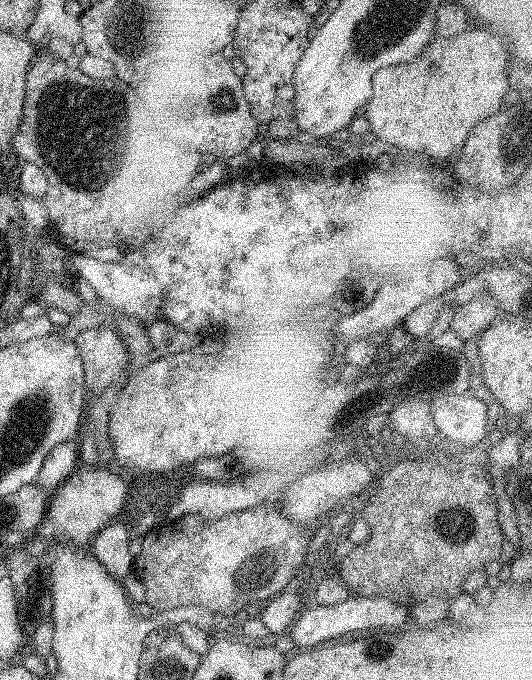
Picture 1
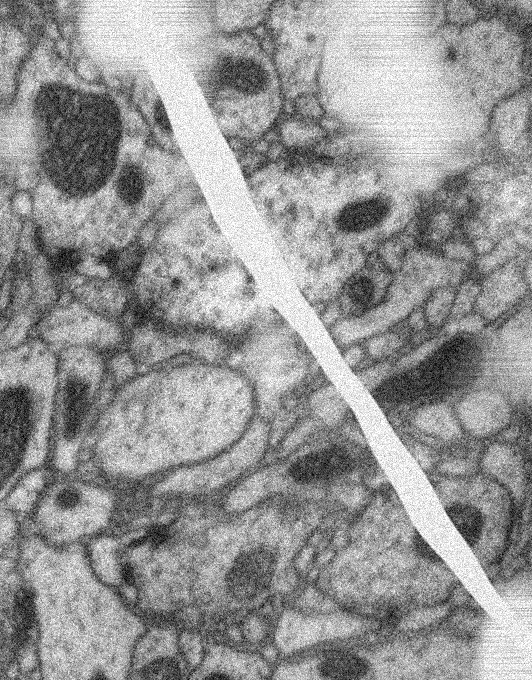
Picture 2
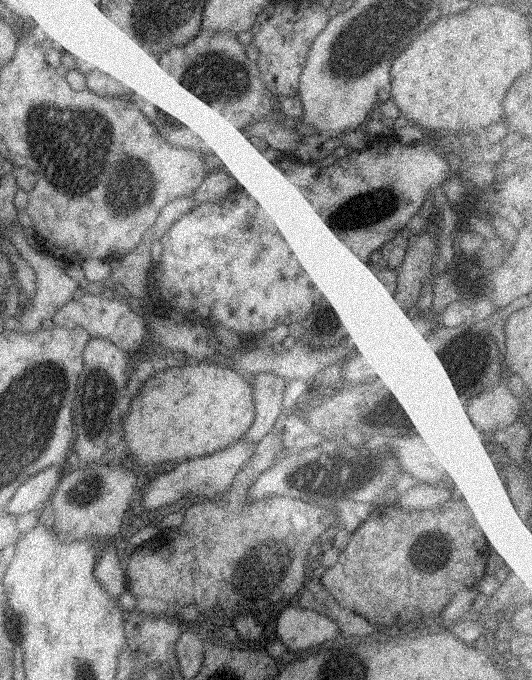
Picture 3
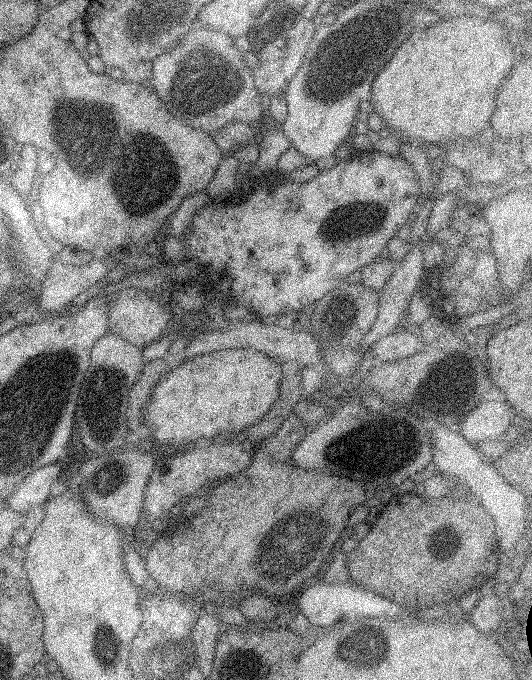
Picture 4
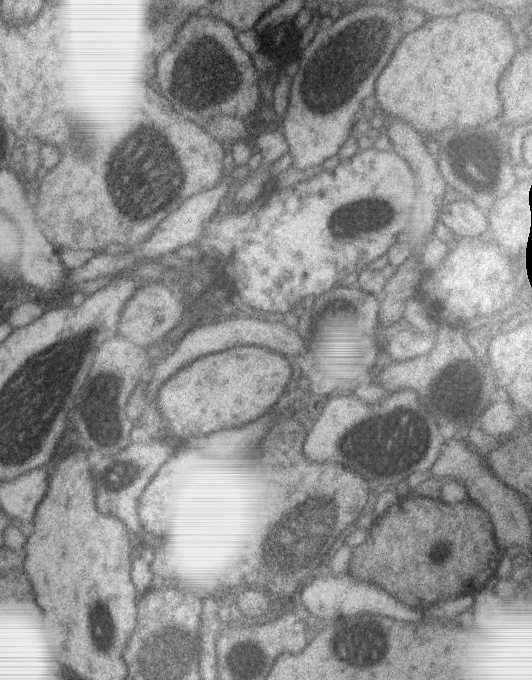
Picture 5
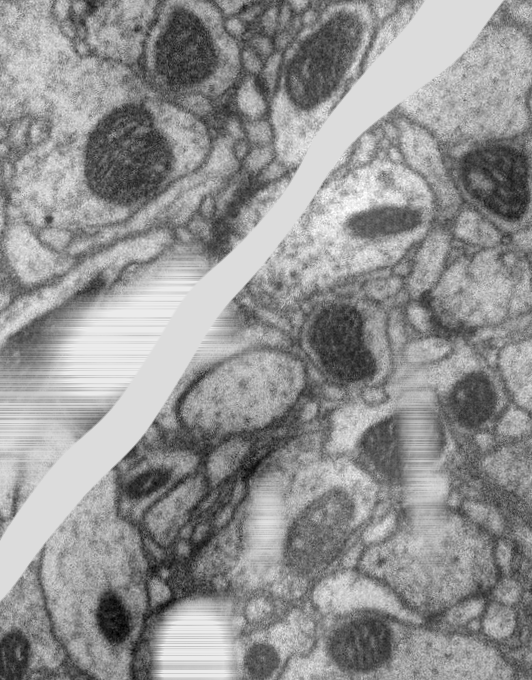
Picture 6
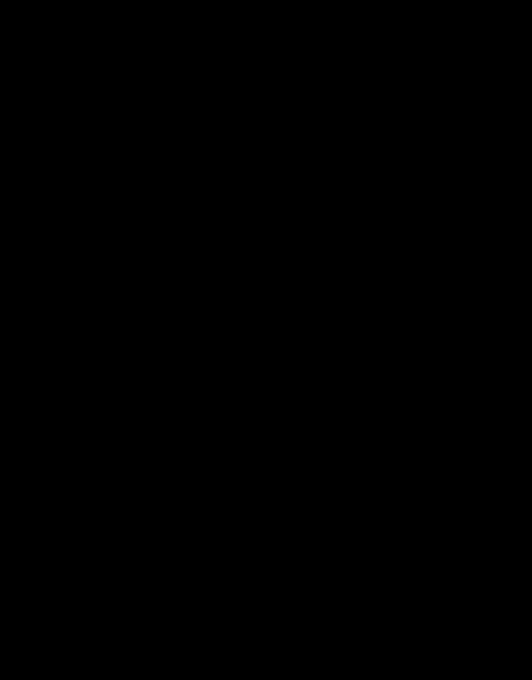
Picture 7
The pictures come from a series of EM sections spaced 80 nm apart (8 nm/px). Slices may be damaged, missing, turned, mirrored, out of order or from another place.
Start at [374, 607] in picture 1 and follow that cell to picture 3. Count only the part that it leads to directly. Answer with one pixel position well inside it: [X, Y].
[297, 629]

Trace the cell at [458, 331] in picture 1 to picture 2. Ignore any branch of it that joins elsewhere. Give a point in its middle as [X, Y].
[504, 287]

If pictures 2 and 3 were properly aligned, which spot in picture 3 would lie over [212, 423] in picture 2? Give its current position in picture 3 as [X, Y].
[216, 425]

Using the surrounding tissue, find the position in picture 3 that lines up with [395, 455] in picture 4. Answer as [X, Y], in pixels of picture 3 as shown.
[371, 475]

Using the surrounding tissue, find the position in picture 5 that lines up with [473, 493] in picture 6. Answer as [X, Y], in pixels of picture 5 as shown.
[467, 488]

